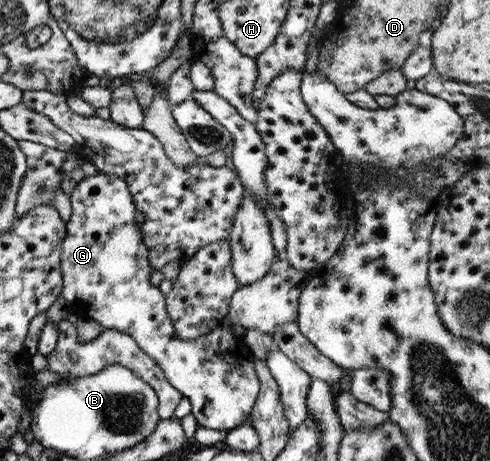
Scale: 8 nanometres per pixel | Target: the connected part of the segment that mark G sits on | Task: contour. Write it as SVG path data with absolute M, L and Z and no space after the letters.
M96 171L93 175L84 176L82 180L76 183L74 188L70 190L70 193L68 193L68 199L71 205L71 214L68 217L68 220L65 221L66 233L64 234L64 240L62 240L60 248L59 265L59 271L62 277L62 287L59 295L62 299L64 299L64 305L68 310L68 313L74 314L78 320L92 320L106 329L115 329L120 333L124 333L132 337L142 352L146 353L146 355L148 355L150 359L154 360L156 364L158 364L158 367L162 369L162 373L164 374L166 381L168 381L174 389L178 390L182 396L189 399L191 413L194 416L194 419L196 419L198 426L204 426L205 428L214 430L231 430L232 428L240 425L240 422L249 417L259 390L259 381L256 377L256 373L254 373L254 367L252 367L252 360L255 358L248 351L243 339L234 335L234 333L232 333L232 329L229 329L229 327L225 324L221 324L219 327L212 329L210 333L196 337L196 339L192 339L192 341L184 341L184 339L176 337L172 322L170 321L169 315L165 309L165 295L162 295L162 292L158 290L158 286L153 286L149 282L149 276L152 270L151 265L148 264L147 260L146 251L148 251L148 249L144 247L142 233L140 233L140 229L138 229L138 226L136 225L134 217L135 207L132 195L130 195L130 191L128 189L128 184L118 176Z

